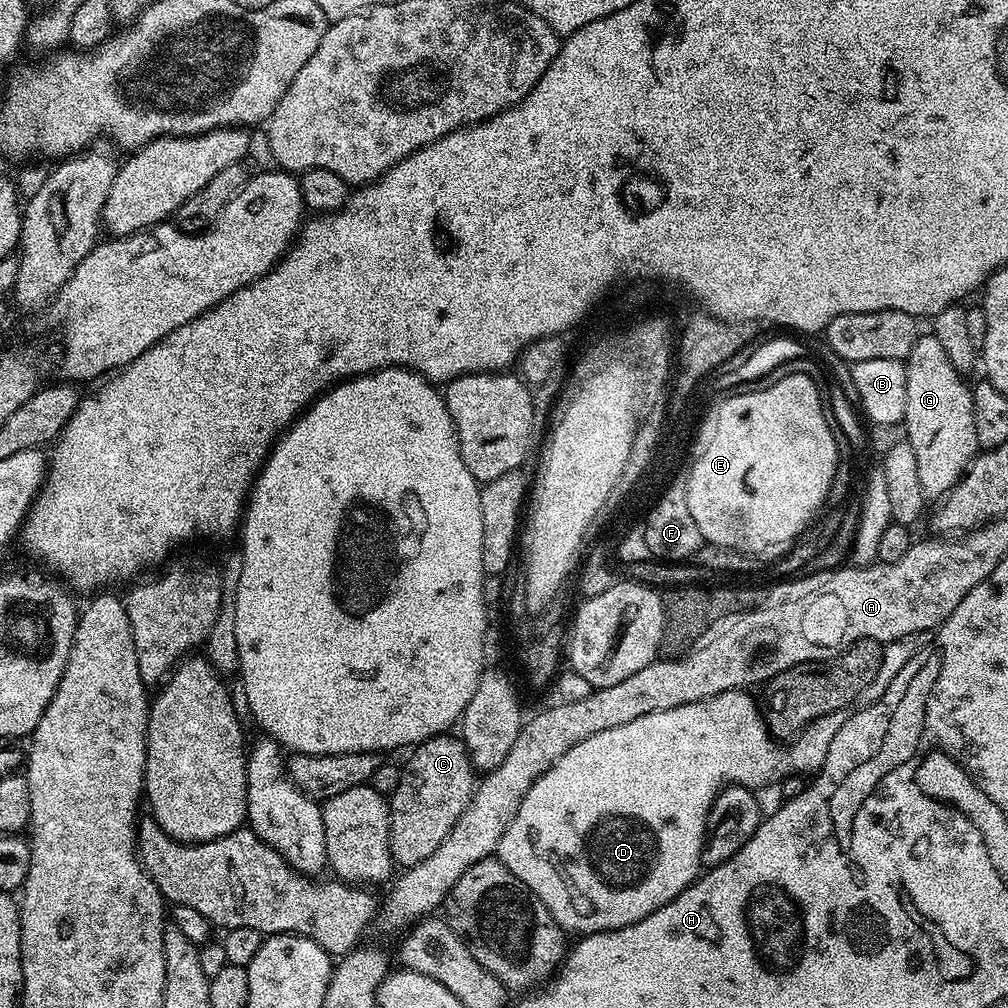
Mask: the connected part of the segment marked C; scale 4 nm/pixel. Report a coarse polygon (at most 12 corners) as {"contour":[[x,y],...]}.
{"contour":[[463,739],[417,744],[388,810],[401,869],[422,863],[478,783]]}

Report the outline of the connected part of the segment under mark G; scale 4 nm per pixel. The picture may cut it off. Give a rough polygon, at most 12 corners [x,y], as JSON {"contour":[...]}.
{"contour":[[938,338],[906,370],[908,445],[925,497],[978,455],[972,388]]}

